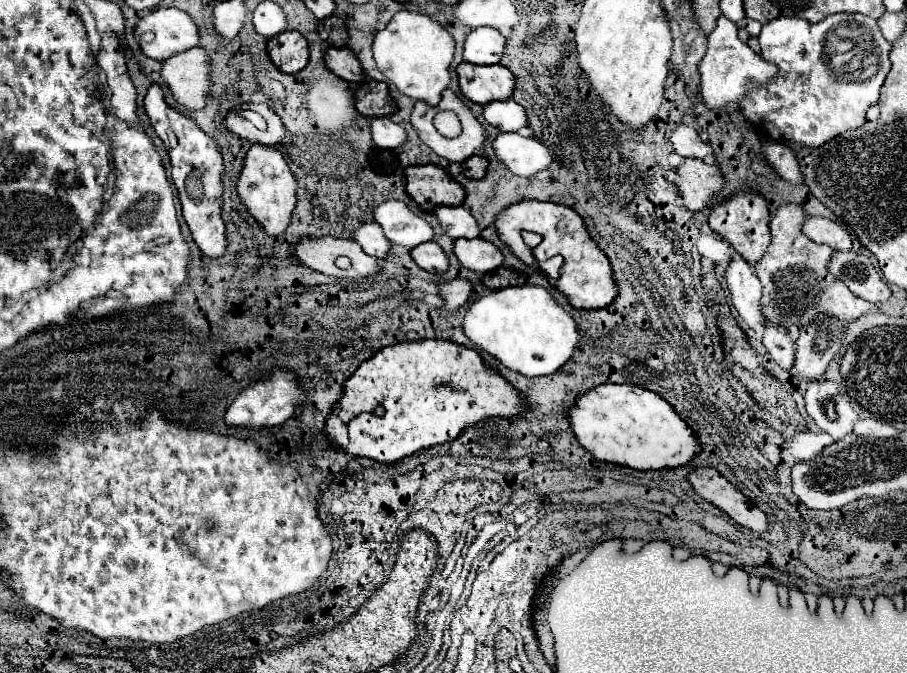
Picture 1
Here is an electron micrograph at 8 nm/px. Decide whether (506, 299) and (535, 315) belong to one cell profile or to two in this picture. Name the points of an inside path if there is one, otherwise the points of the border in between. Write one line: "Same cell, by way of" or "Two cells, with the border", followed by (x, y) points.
Same cell, by way of (520, 310)

